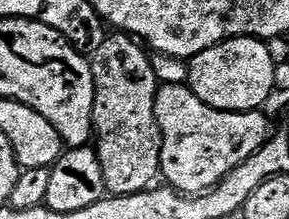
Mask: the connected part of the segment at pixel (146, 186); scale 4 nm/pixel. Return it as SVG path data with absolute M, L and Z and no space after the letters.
M113 33L95 49L91 66L95 81L95 150L106 192L114 196L150 190L161 173L161 134L155 121L159 82L150 52L138 40L124 33Z

